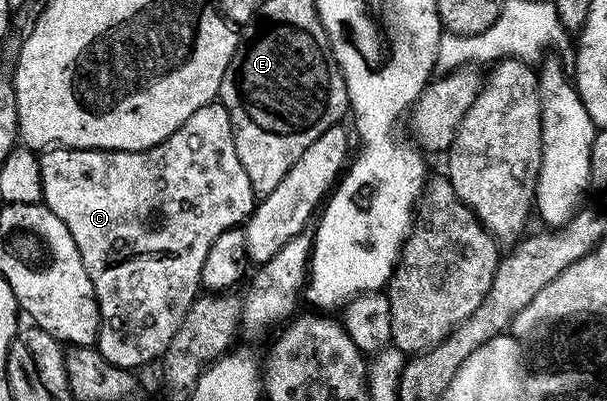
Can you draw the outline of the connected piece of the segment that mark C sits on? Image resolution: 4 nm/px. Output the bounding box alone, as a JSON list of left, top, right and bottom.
[38,103,255,371]

